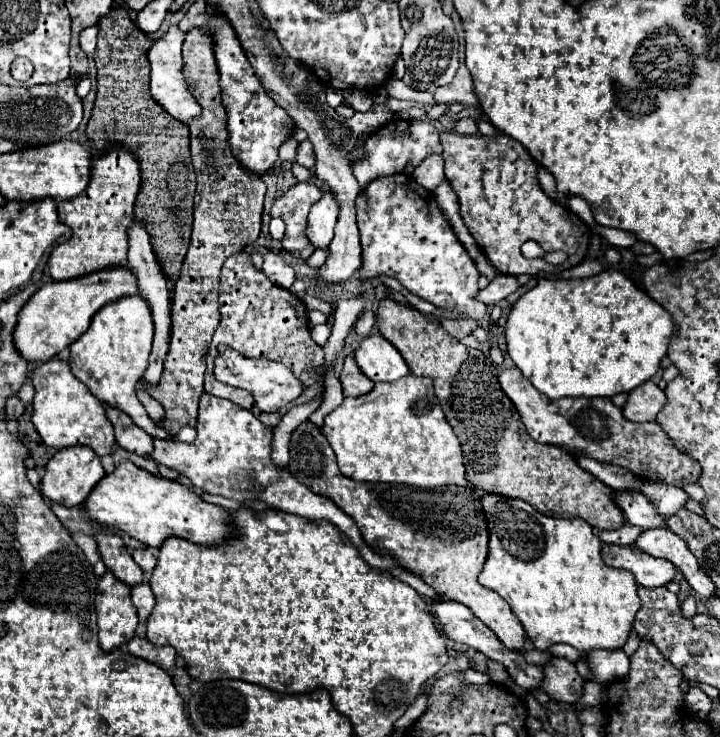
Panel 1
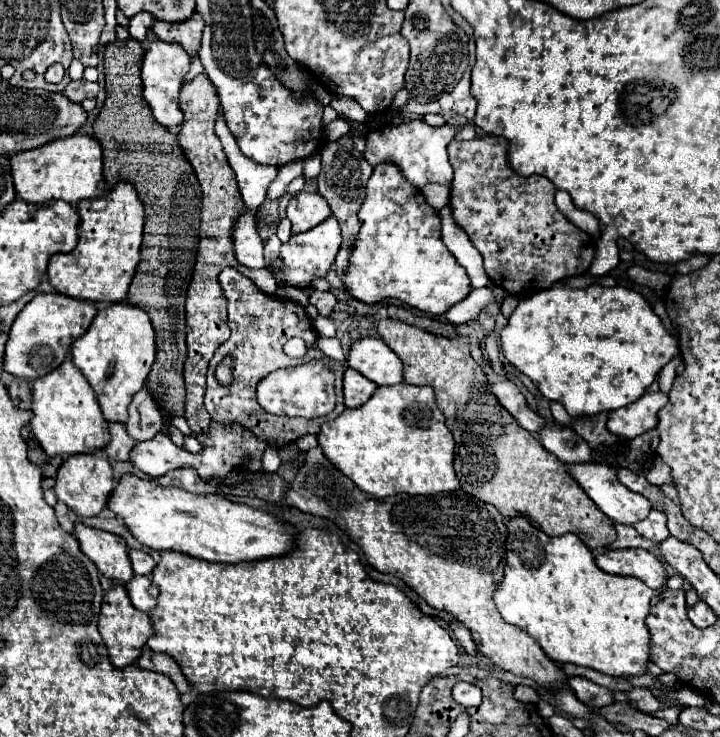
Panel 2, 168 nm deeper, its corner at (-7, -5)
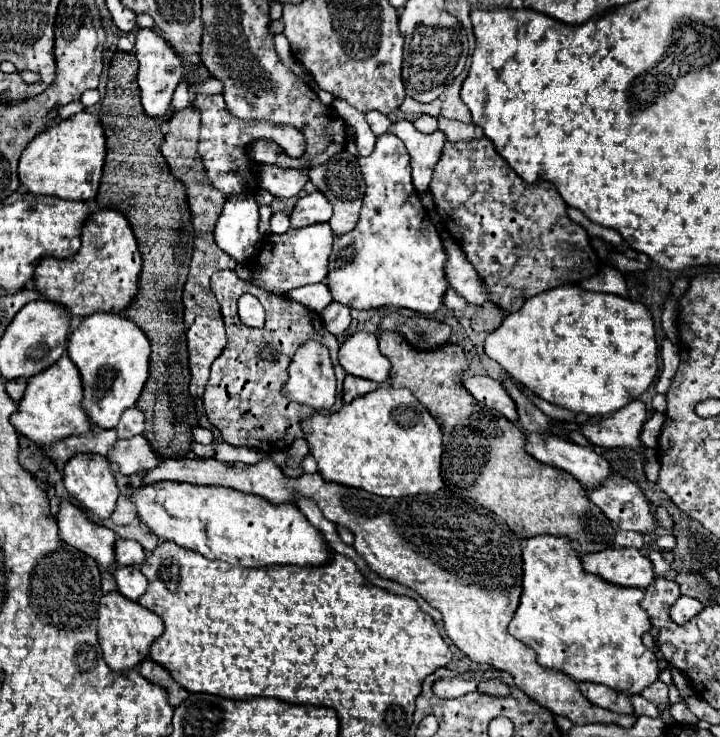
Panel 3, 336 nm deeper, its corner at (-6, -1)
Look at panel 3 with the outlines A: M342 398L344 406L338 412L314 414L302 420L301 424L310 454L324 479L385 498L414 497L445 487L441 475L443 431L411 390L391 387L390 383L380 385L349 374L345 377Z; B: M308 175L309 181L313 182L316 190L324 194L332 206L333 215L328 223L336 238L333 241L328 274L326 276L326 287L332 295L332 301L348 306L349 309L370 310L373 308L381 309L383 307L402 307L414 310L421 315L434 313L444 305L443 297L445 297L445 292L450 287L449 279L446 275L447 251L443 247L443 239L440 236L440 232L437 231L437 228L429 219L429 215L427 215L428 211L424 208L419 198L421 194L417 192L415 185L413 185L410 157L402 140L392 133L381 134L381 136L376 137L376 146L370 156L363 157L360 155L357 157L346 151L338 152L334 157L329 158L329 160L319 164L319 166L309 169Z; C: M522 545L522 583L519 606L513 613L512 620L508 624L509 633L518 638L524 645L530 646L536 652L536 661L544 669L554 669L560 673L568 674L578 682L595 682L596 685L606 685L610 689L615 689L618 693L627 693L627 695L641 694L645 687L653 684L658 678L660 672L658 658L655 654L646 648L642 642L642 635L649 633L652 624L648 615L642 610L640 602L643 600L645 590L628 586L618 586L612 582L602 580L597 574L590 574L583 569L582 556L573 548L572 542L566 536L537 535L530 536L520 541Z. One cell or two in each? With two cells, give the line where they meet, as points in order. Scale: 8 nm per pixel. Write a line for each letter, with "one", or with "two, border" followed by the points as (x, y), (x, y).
A: two, border (379, 384), (375, 389), (359, 395), (344, 404)
B: two, border (358, 157), (364, 181), (359, 214), (355, 225), (349, 231), (336, 235)
C: one

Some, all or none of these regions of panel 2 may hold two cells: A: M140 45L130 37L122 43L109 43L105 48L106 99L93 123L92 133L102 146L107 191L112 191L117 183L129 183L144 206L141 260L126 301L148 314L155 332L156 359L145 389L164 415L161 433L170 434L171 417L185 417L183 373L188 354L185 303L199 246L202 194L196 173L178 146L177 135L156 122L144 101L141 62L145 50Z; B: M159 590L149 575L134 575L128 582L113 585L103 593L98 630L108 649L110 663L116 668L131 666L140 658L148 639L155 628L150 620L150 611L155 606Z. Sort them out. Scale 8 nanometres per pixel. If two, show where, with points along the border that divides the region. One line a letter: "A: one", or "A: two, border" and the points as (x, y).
A: one
B: two, border (124, 584), (127, 598), (131, 603), (141, 611), (148, 613)

